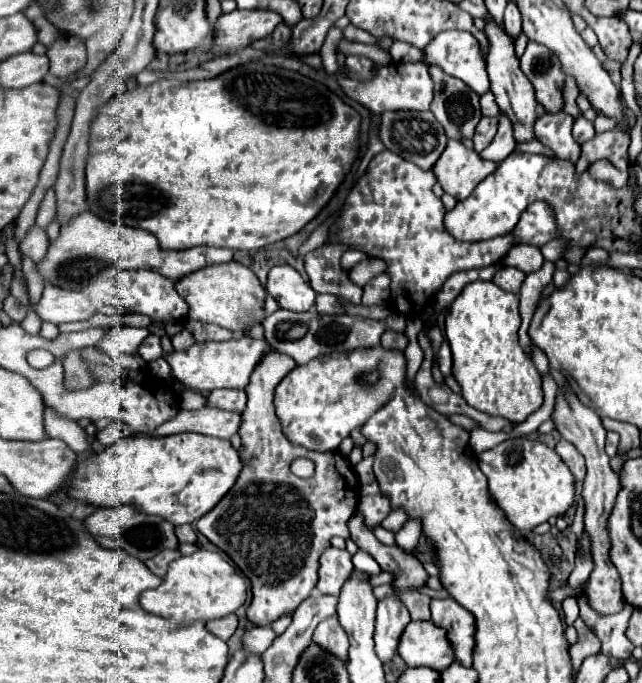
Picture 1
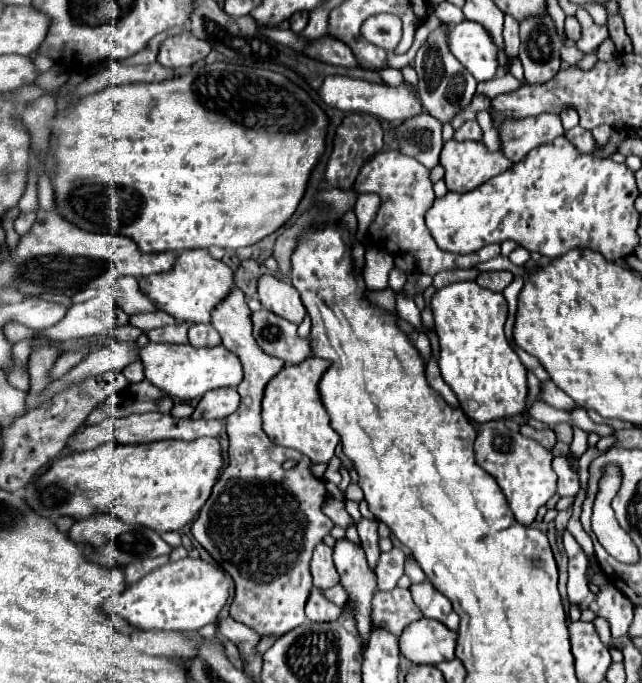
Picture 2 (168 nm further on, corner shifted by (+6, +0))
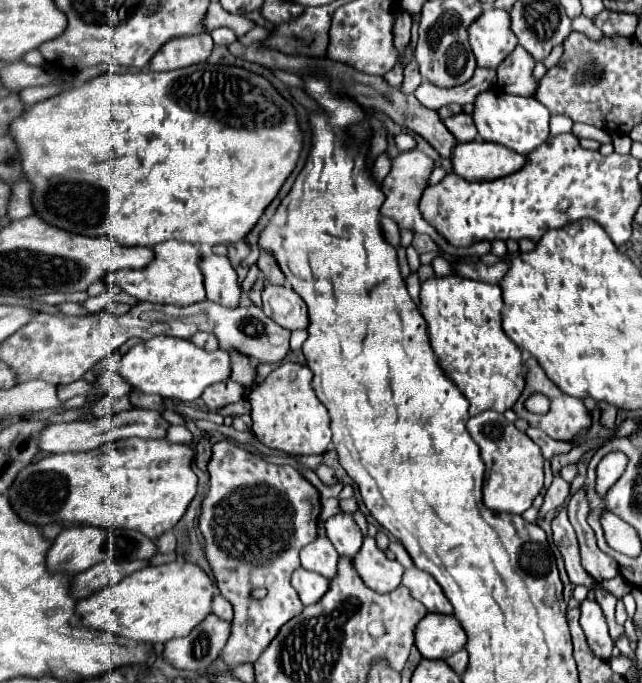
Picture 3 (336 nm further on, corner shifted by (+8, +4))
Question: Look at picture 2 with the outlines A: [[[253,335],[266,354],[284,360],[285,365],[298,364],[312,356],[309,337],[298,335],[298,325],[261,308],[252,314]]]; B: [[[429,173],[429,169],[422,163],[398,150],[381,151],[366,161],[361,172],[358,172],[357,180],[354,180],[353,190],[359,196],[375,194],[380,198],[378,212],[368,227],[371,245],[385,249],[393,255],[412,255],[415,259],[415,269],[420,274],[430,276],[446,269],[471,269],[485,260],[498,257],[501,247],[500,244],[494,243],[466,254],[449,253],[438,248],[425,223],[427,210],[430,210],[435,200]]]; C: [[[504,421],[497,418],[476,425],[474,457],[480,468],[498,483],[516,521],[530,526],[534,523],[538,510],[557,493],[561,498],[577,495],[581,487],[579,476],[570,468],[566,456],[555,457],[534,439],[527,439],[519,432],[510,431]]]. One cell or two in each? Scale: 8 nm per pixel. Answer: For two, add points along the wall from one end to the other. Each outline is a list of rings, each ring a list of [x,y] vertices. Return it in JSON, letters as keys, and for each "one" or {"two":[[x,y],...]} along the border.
{"A":"one","B":"one","C":{"two":[[554,456],[551,460],[551,466],[556,475],[557,492]]}}

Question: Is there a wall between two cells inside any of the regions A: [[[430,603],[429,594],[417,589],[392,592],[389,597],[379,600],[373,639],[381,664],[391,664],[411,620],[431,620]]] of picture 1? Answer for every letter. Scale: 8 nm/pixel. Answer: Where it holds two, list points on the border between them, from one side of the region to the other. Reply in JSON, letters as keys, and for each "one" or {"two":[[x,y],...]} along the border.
{"A":{"two":[[394,592],[403,606],[411,619]]}}

